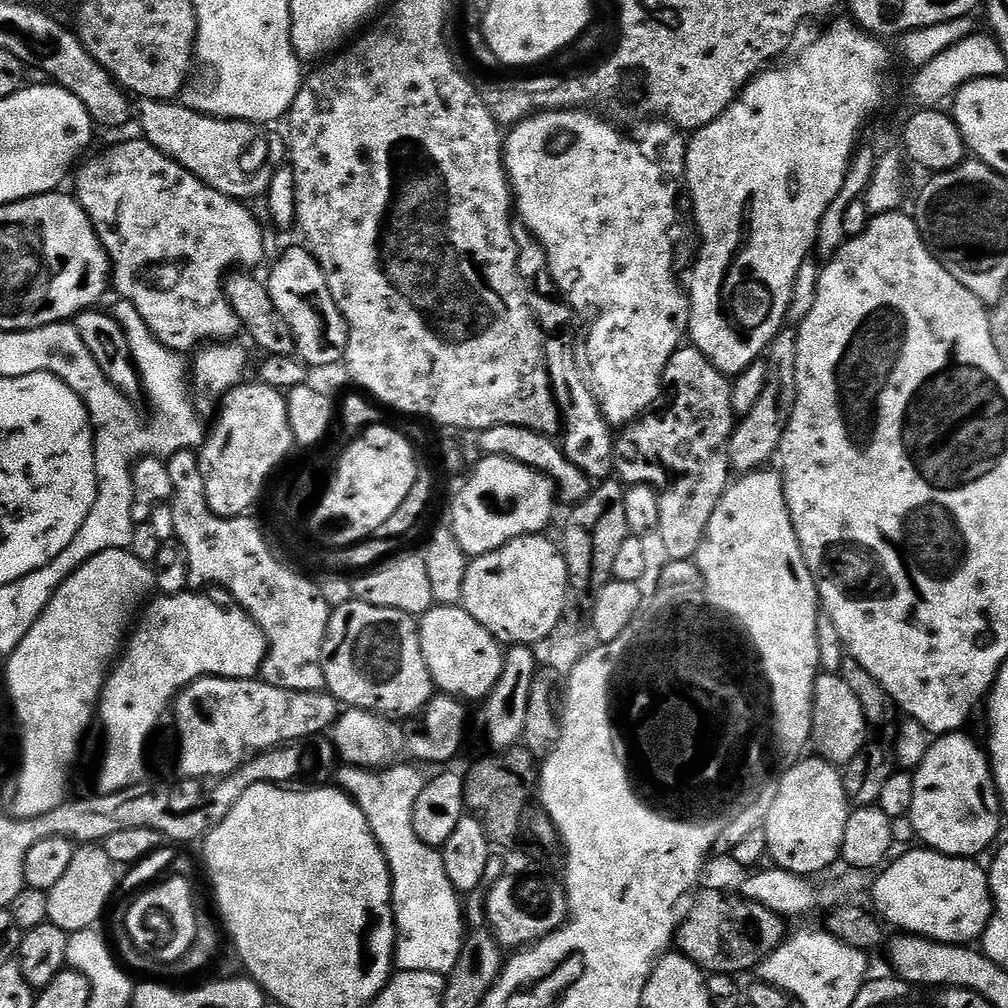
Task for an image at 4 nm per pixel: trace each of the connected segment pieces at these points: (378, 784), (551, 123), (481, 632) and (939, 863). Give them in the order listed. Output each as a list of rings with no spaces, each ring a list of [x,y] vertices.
[[[408,763],[409,765],[395,764],[379,770],[344,766],[335,773],[334,784],[358,806],[377,846],[384,854],[384,861],[388,863],[388,873],[392,877],[392,921],[396,925],[395,967],[402,972],[426,970],[430,974],[447,977],[462,958],[463,952],[460,951],[464,948],[464,928],[460,925],[461,897],[446,878],[446,870],[440,852],[421,843],[414,834],[412,822],[414,802],[418,802],[418,794],[422,794],[426,776],[419,772],[419,770],[421,771],[419,767],[413,766],[411,763]]]
[[[561,110],[559,112],[538,112],[535,116],[521,120],[511,129],[512,132],[502,140],[502,163],[514,197],[514,212],[519,223],[531,232],[532,237],[544,247],[548,259],[547,275],[554,288],[561,292],[569,309],[585,308],[596,317],[588,328],[588,368],[592,371],[592,384],[599,397],[601,413],[611,426],[627,426],[639,420],[659,401],[662,395],[660,379],[666,370],[666,362],[685,343],[688,336],[688,319],[692,313],[688,309],[688,298],[682,284],[676,281],[676,272],[672,269],[672,227],[678,218],[678,186],[676,181],[683,179],[687,139],[685,135],[668,121],[650,120],[641,123],[637,136],[623,136],[619,127],[613,126],[607,119],[588,110]]]
[[[433,606],[419,617],[418,631],[420,634],[420,650],[422,658],[428,667],[428,674],[433,685],[443,695],[454,696],[461,701],[476,700],[483,701],[484,697],[492,692],[492,687],[498,682],[504,665],[505,649],[501,641],[491,636],[481,624],[462,606]]]
[[[916,846],[912,849],[913,852],[898,857],[896,861],[893,859],[879,873],[881,876],[872,888],[872,904],[876,907],[872,908],[875,915],[882,918],[885,925],[893,924],[900,928],[896,930],[901,933],[936,940],[940,944],[968,946],[974,942],[971,940],[979,941],[988,929],[988,923],[992,921],[992,892],[988,889],[987,871],[983,867],[979,868],[977,861],[972,858],[944,856],[927,846]]]

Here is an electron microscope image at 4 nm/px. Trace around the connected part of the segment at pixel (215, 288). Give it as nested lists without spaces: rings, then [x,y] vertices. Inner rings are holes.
[[[143,138],[116,144],[101,156],[87,160],[79,165],[80,173],[79,168],[75,173],[74,199],[88,215],[108,256],[111,287],[132,304],[141,322],[149,328],[147,331],[162,346],[179,354],[192,354],[209,342],[228,342],[241,335],[241,322],[225,296],[224,283],[233,269],[252,270],[255,264],[266,260],[266,232],[252,217],[248,209],[251,207],[203,184]]]

